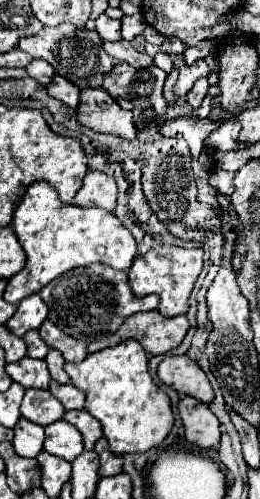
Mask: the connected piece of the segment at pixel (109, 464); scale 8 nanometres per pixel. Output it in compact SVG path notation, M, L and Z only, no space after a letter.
M99 439L97 445L95 445L95 451L101 459L101 477L113 477L113 475L119 475L123 473L123 459L119 455L113 455L107 447L107 439Z

